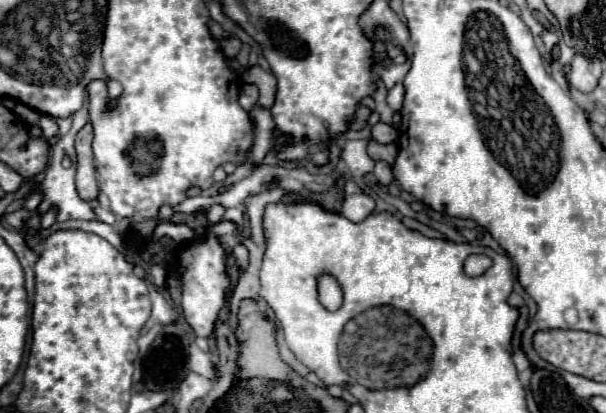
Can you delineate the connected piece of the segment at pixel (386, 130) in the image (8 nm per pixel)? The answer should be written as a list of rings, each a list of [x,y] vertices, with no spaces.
[[[378,122],[376,126],[372,126],[372,138],[380,144],[390,144],[390,142],[398,140],[398,130],[392,124]]]

